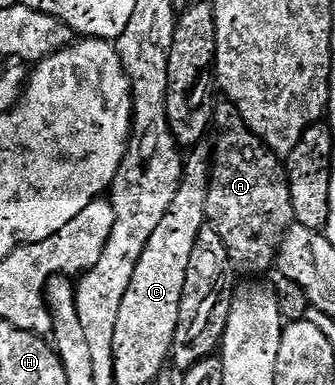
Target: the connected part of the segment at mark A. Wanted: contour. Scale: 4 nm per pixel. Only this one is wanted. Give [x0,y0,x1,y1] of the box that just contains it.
[207,98,294,278]

